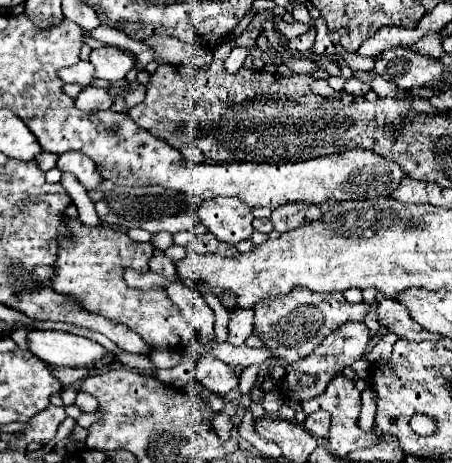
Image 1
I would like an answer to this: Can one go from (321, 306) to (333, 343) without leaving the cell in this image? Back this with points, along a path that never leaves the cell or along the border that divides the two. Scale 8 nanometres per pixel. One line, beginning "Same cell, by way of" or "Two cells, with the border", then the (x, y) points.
Two cells, with the border (285, 367), (302, 358), (309, 357), (322, 343), (322, 340), (338, 326), (349, 321), (364, 321)

